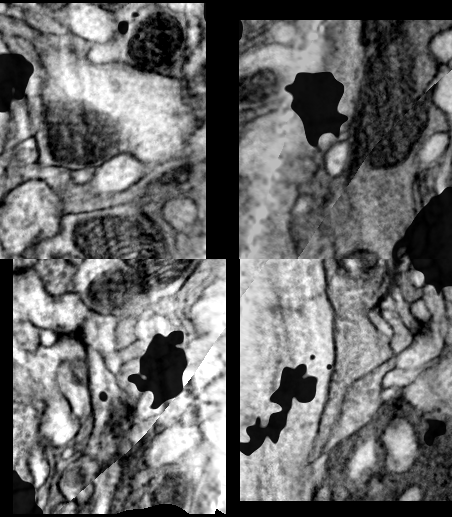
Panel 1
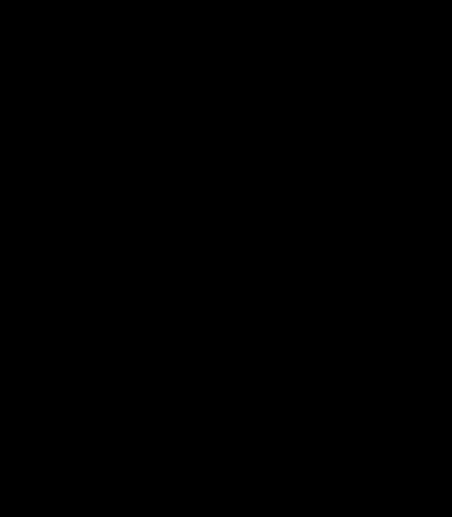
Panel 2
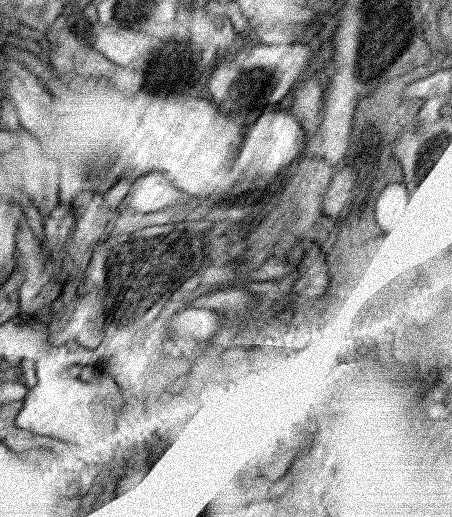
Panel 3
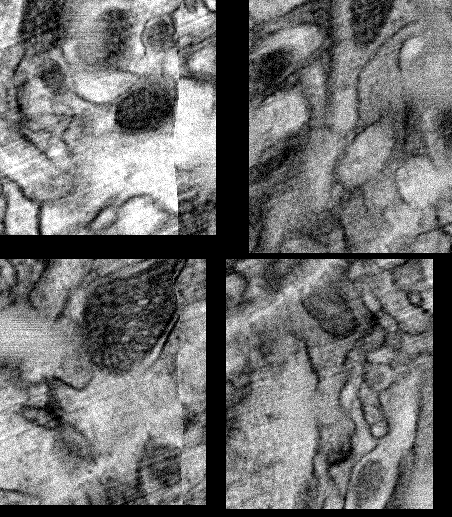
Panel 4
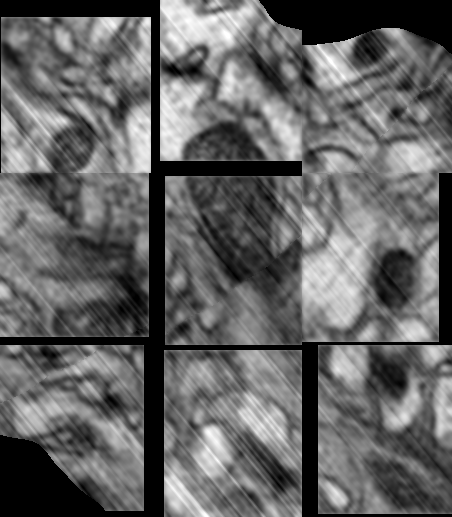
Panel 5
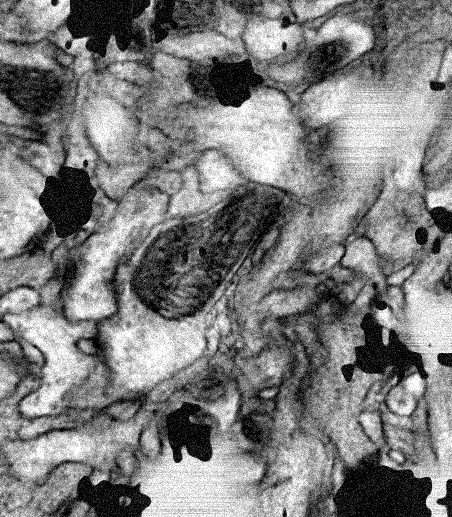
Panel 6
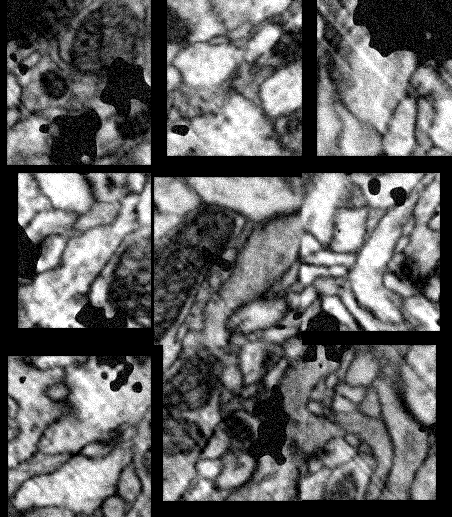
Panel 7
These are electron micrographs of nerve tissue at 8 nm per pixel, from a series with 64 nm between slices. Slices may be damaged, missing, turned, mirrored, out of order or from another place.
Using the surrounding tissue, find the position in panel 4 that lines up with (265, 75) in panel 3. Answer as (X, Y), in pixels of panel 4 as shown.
(271, 62)

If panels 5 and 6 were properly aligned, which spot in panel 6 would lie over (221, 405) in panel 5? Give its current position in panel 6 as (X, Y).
(406, 204)

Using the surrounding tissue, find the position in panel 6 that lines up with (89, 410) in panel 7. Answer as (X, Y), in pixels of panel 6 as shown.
(116, 369)

